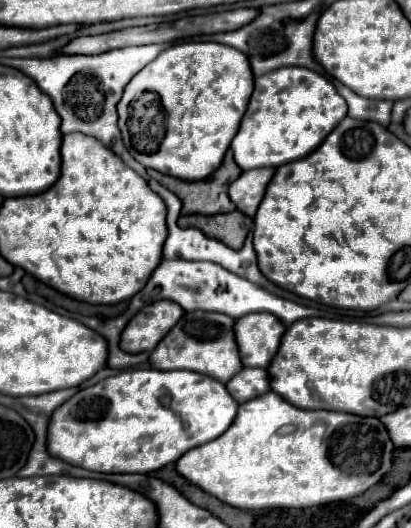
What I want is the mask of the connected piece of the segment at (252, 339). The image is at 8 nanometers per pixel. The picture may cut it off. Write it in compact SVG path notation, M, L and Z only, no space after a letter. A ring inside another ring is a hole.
M248 313L236 319L236 345L244 367L268 367L286 327L272 313Z

